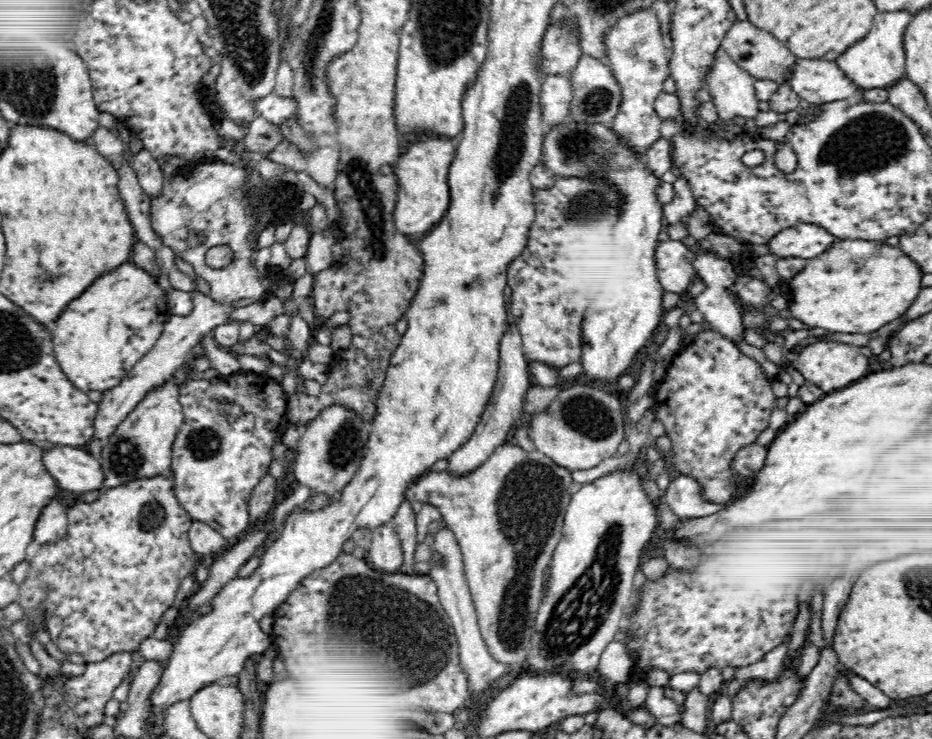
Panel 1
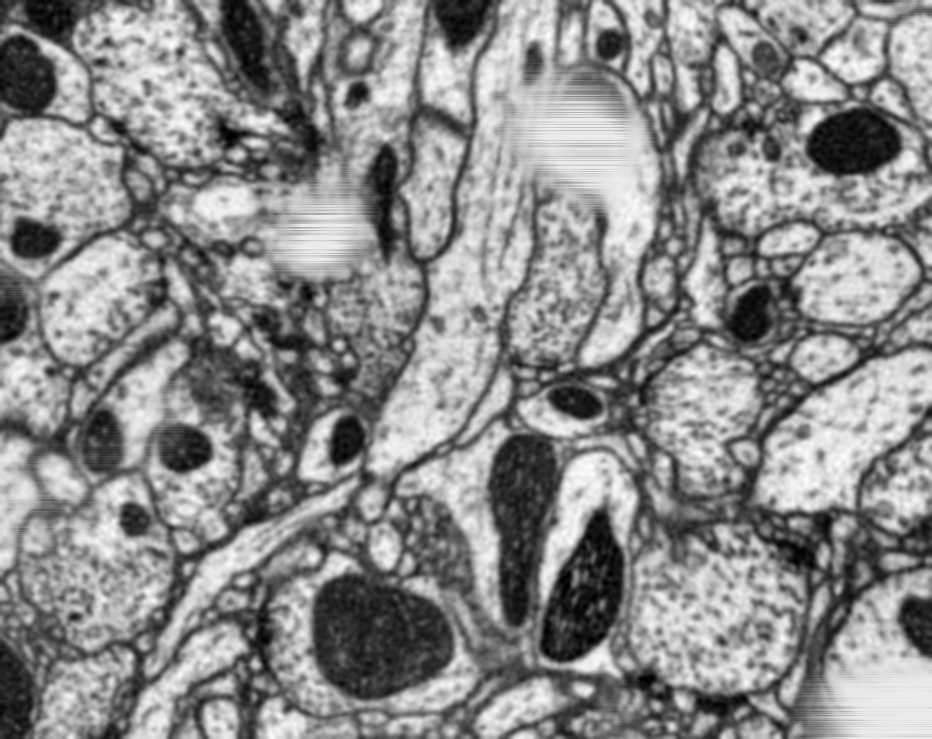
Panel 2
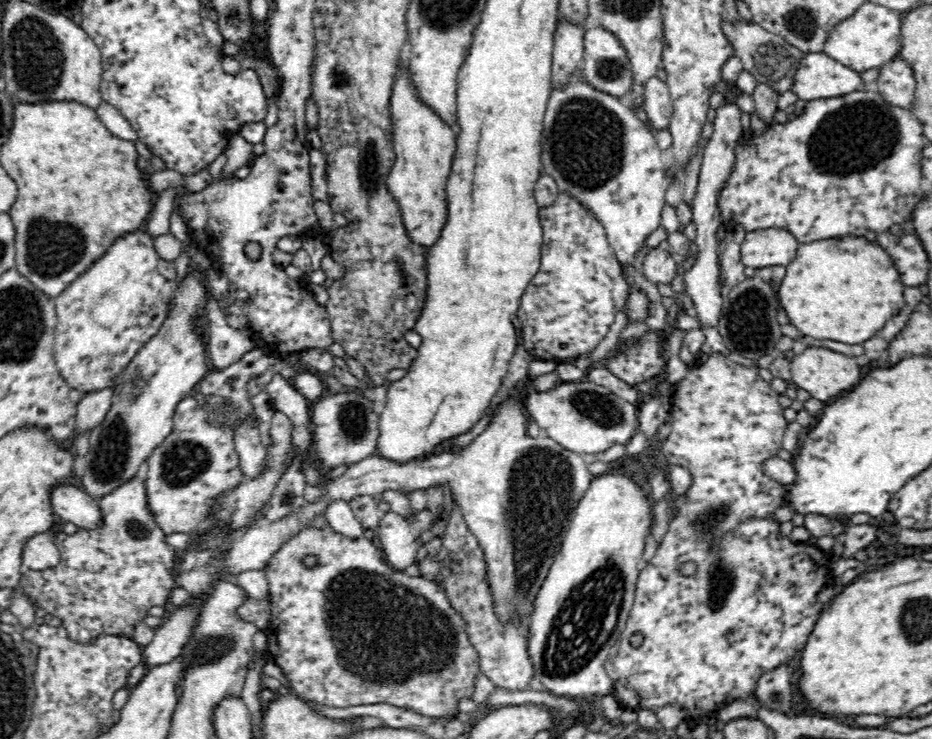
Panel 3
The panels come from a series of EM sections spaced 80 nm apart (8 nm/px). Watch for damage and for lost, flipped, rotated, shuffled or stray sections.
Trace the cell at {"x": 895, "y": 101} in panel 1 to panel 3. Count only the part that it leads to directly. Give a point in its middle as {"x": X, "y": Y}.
{"x": 896, "y": 82}

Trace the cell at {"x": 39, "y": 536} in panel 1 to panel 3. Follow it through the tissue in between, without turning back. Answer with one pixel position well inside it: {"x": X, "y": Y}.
{"x": 41, "y": 554}

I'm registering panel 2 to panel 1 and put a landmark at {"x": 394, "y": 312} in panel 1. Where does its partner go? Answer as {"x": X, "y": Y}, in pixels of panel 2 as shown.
{"x": 399, "y": 335}

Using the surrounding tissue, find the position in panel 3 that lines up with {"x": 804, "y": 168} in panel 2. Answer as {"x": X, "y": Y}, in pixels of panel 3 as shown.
{"x": 794, "y": 169}

